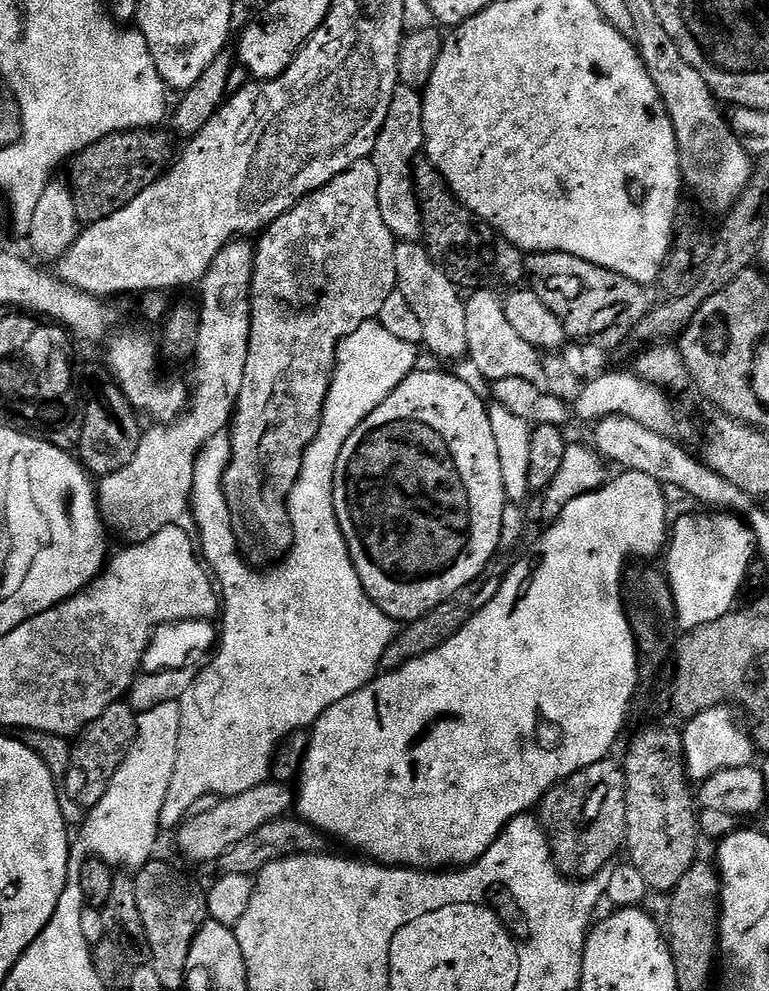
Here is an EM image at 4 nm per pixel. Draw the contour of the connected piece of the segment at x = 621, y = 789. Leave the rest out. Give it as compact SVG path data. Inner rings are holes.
M609 758L598 761L585 772L576 772L569 780L552 787L538 805L538 819L548 833L553 857L560 873L573 880L588 880L613 863L612 855L625 847L628 839L626 826L626 778L623 767Z

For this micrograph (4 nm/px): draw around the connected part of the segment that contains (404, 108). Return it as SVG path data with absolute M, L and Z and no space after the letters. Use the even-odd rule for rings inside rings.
M399 83L394 90L394 98L390 98L390 110L386 110L386 122L382 122L382 130L378 134L370 159L378 170L378 210L382 210L382 218L390 234L396 237L397 241L406 244L414 244L424 239L422 210L418 206L418 198L412 181L412 166L423 152L424 98L421 89Z

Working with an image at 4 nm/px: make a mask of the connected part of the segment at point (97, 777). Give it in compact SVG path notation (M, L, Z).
M127 702L111 704L97 720L84 727L84 731L75 737L70 754L70 766L62 781L62 792L83 810L91 810L106 798L106 790L110 790L110 782L122 766L124 755L136 740L137 713Z

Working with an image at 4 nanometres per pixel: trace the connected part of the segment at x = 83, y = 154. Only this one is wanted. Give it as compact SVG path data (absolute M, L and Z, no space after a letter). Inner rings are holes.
M135 128L129 132L115 132L71 157L72 165L68 168L66 180L71 187L81 225L110 218L110 214L134 202L142 190L149 188L168 171L174 160L173 137L167 131L160 131L156 128Z

